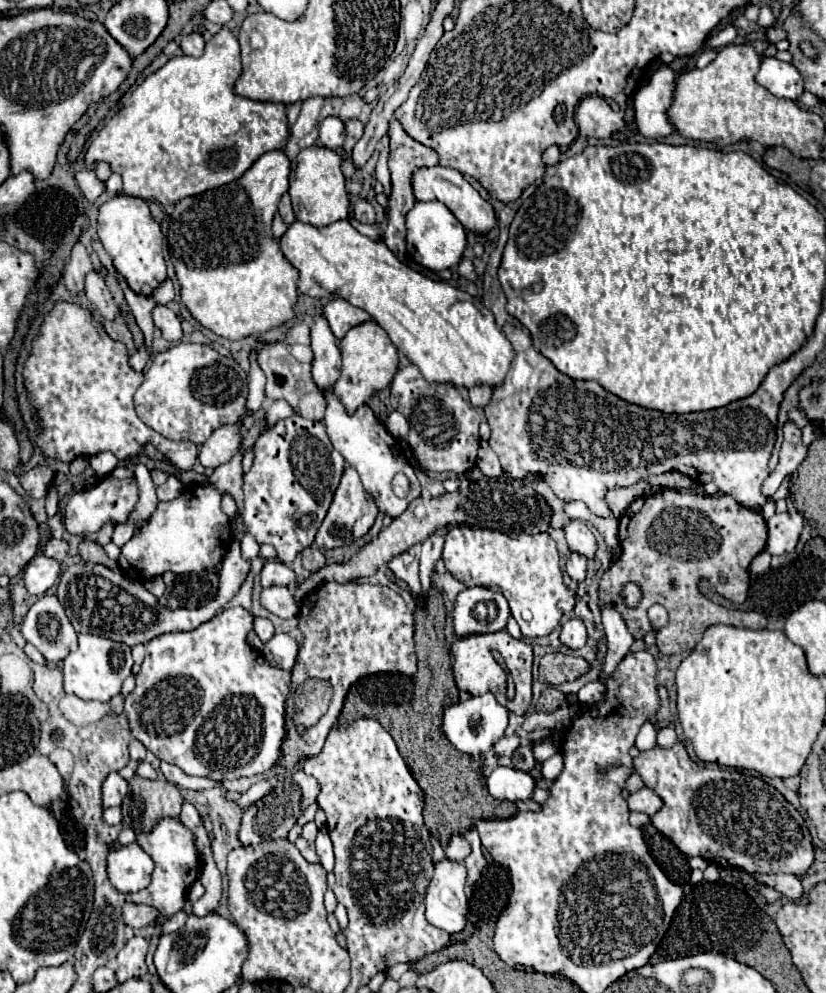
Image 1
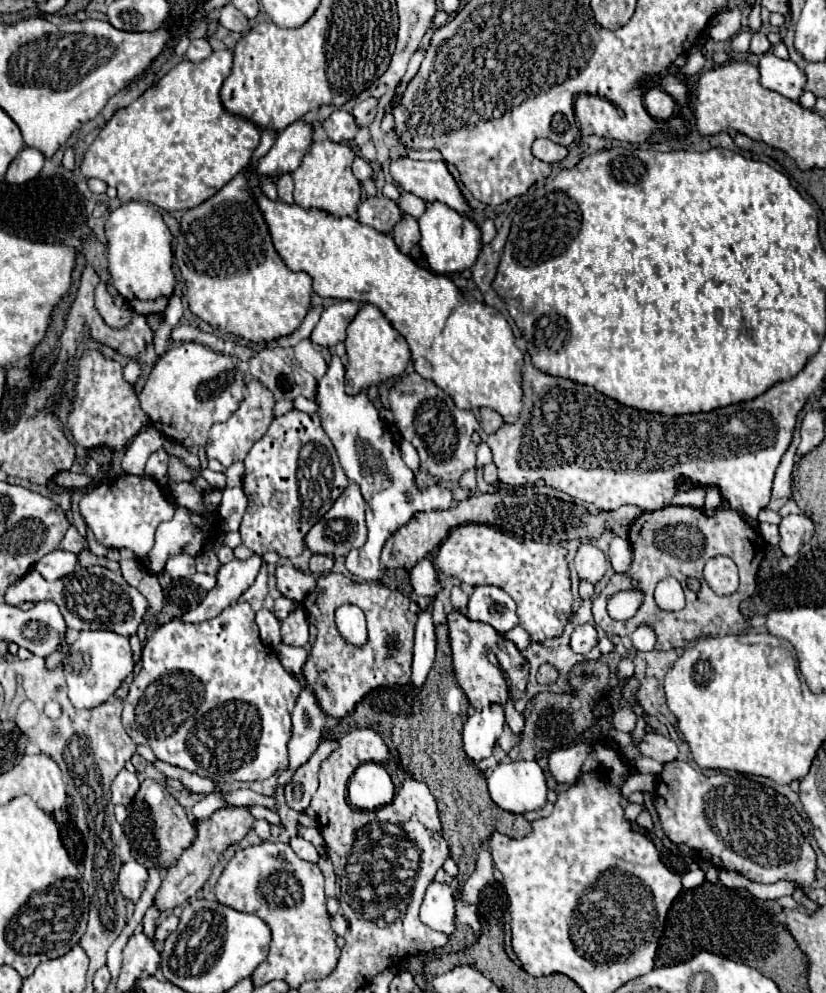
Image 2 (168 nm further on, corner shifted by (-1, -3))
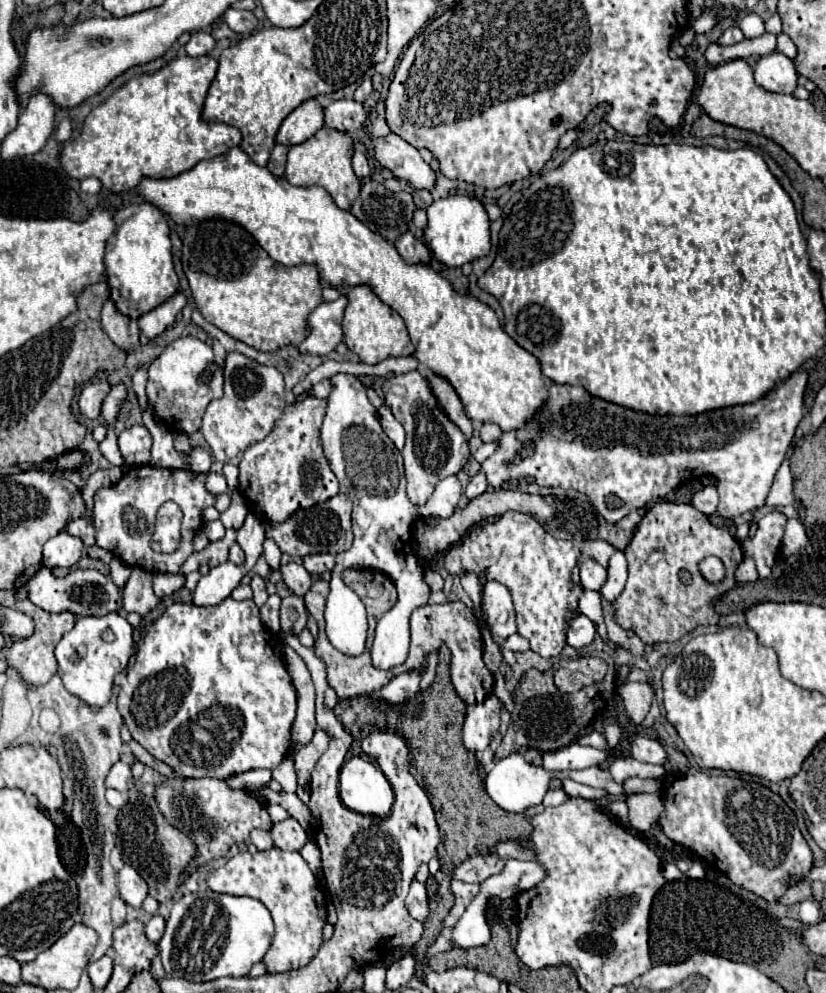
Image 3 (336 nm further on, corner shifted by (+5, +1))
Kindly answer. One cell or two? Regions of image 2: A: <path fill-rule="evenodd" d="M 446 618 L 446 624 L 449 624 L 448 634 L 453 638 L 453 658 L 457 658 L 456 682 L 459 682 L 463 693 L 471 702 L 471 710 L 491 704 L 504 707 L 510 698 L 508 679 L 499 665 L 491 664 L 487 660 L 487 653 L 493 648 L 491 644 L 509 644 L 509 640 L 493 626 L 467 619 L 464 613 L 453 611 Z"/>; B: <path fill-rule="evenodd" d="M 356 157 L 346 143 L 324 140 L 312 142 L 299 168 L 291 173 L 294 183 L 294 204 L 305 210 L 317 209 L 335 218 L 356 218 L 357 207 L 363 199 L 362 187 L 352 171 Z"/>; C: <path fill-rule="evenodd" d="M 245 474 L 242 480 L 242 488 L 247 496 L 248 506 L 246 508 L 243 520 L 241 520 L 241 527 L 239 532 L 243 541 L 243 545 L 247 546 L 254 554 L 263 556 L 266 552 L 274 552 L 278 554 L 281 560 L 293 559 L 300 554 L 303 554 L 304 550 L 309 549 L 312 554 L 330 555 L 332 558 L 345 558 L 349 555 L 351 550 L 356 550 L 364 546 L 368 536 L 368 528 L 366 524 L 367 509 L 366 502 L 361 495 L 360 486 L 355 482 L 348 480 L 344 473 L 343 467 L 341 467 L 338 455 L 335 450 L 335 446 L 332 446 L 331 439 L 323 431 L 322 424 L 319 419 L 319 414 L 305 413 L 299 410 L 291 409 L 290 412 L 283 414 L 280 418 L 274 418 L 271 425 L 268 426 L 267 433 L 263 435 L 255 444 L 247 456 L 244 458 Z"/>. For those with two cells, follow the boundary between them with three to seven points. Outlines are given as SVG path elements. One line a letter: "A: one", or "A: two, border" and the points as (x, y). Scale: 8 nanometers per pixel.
A: one
B: one
C: two, border (350, 481), (329, 509), (307, 531), (303, 541), (308, 548)

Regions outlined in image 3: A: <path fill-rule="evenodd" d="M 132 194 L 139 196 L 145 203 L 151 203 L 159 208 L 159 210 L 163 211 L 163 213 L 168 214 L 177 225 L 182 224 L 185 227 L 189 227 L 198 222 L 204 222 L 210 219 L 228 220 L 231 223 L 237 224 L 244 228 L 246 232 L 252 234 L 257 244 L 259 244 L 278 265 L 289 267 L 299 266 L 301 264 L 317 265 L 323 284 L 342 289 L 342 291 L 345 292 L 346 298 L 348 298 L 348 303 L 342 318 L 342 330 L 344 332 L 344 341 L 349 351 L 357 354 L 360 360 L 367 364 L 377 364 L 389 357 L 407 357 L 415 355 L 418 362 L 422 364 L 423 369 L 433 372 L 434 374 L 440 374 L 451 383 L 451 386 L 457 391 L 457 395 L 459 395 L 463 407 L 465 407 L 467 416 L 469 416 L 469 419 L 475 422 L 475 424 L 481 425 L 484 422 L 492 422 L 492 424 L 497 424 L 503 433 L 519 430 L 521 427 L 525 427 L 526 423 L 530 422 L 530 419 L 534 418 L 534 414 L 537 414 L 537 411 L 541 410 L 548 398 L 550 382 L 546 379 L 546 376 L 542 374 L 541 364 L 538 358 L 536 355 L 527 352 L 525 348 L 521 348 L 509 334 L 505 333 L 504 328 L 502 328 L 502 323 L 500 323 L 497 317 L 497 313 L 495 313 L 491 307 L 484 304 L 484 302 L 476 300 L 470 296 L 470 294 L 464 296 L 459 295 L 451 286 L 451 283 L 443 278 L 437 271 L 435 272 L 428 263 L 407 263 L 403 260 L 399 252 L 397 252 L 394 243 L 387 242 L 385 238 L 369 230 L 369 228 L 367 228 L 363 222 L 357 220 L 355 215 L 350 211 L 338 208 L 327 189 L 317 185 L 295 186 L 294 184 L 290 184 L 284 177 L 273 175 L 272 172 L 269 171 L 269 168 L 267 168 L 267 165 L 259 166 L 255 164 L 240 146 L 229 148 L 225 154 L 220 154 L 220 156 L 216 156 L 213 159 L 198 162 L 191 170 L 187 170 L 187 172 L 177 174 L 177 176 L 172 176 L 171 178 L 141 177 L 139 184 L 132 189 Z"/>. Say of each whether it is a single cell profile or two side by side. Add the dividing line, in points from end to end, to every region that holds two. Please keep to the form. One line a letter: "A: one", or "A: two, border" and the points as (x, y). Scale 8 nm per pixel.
A: two, border (344, 291), (355, 285), (366, 283), (403, 320), (410, 342), (414, 347), (414, 354)

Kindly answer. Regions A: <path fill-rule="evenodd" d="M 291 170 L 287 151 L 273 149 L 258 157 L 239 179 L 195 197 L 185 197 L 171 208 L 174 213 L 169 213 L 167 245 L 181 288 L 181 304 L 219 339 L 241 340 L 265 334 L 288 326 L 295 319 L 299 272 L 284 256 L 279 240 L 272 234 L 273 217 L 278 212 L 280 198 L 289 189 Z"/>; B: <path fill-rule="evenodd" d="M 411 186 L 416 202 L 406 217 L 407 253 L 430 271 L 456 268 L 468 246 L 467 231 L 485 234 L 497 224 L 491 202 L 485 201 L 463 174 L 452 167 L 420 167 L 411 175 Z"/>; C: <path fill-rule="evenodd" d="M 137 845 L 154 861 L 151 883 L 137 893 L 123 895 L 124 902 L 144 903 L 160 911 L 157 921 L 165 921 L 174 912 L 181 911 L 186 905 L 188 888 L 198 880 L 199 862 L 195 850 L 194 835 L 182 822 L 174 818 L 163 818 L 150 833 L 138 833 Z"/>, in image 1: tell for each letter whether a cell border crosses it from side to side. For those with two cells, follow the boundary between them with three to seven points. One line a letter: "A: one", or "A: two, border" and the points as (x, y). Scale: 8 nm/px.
A: one
B: two, border (416, 201), (439, 200), (467, 230)
C: one

